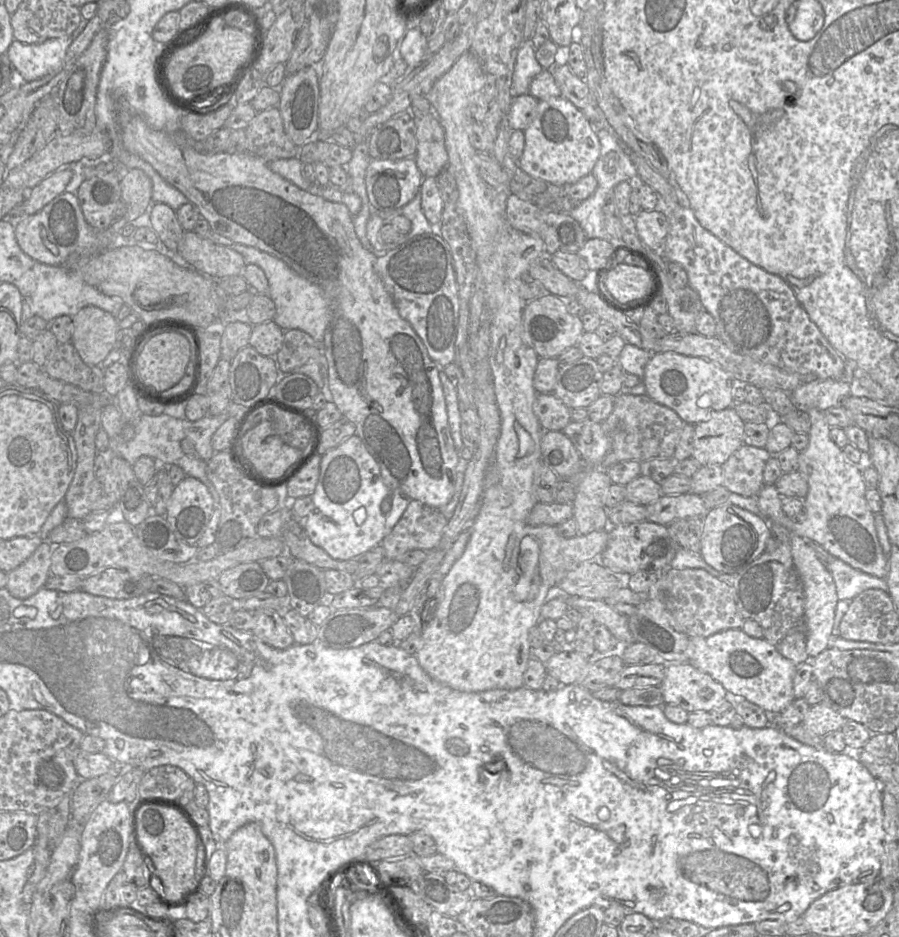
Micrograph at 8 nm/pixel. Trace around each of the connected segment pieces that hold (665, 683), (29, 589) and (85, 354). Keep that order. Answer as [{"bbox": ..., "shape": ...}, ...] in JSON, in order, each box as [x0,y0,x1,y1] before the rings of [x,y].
[{"bbox":[659,663,727,713],"shape":[[[691,663],[667,664],[659,687],[666,704],[679,706],[688,713],[709,712],[727,700],[726,689]]]},{"bbox":[5,541,53,599],"shape":[[[43,541],[20,566],[7,573],[5,589],[16,599],[27,599],[37,593],[50,576],[53,545]]]},{"bbox":[71,306,119,366],"shape":[[[95,306],[82,308],[72,317],[71,343],[85,364],[98,366],[114,349],[119,321]]]}]

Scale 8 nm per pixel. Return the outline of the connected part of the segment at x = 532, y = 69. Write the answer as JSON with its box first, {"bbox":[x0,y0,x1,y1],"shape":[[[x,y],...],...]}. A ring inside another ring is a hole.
{"bbox":[512,41,543,98],"shape":[[[523,41],[519,48],[512,76],[512,98],[529,94],[532,79],[543,71],[535,58],[535,50],[531,41]]]}

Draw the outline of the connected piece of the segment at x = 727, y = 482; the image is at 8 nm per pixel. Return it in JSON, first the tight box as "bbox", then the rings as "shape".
{"bbox":[721,445,772,497],"shape":[[[743,445],[721,465],[722,486],[743,497],[757,497],[765,485],[763,473],[772,456],[765,448]]]}

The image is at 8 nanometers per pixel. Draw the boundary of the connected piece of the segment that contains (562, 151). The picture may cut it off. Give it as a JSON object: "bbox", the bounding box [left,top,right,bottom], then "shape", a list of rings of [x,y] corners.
{"bbox":[518,97,601,185],"shape":[[[564,97],[539,100],[532,123],[524,130],[525,147],[518,167],[534,178],[554,185],[570,185],[591,174],[601,145],[591,121]]]}

